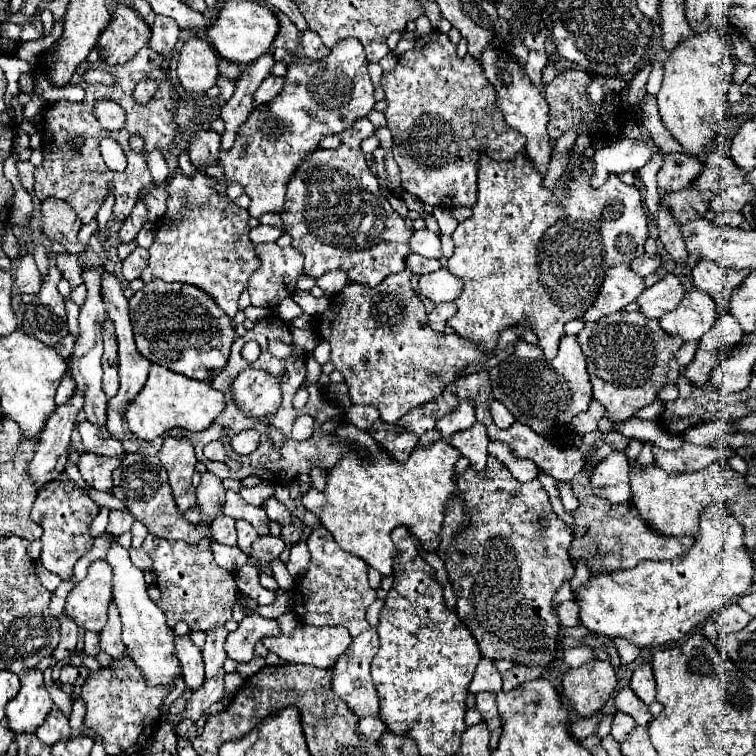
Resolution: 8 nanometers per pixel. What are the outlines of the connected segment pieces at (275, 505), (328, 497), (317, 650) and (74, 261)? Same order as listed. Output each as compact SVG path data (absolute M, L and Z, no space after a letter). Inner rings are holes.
M275 497L267 499L267 501L265 501L265 505L263 505L263 509L267 511L269 519L277 521L279 525L291 525L291 523L293 523L293 519L291 519L291 513L287 511L287 507L285 507L283 503L279 503Z
M343 423L335 431L335 439L339 443L347 443L351 451L345 451L343 457L337 461L335 467L327 473L327 485L325 491L317 491L315 487L309 487L307 493L303 493L301 503L307 511L315 513L325 529L329 529L335 537L335 541L349 553L365 559L373 569L377 569L381 575L393 573L393 559L395 559L395 547L391 541L391 529L403 525L411 527L411 533L421 541L421 545L427 551L435 551L439 545L439 529L443 523L443 507L449 501L449 497L455 493L455 461L459 459L459 451L451 447L447 439L435 441L429 447L417 445L409 459L405 463L399 463L395 457L391 457L375 439L367 433L357 429L351 423ZM369 447L369 453L359 453Z
M299 625L291 635L279 635L279 637L265 637L263 645L279 655L287 663L305 663L321 669L331 669L333 663L349 649L351 635L345 627L313 627L313 625Z
M49 251L49 255L53 255L55 263L57 263L57 269L61 271L63 279L69 281L71 287L77 287L83 279L81 279L81 273L83 273L83 265L79 263L79 259L85 255L85 251L81 251L81 255L73 255L69 251L65 253L57 253L57 251Z

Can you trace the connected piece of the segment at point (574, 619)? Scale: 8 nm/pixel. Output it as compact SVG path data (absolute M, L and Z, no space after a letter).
M575 599L561 603L557 613L559 613L559 619L561 619L561 623L565 627L579 627L581 625L581 621L579 621L579 605L577 605Z

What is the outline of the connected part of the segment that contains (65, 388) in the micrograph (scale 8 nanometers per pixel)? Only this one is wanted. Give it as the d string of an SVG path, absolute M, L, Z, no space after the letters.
M67 361L67 371L65 371L65 379L61 379L61 383L59 383L59 387L57 387L57 395L55 395L55 403L57 403L57 405L65 403L73 387L75 387L75 385L73 385L73 377L71 377L71 363Z

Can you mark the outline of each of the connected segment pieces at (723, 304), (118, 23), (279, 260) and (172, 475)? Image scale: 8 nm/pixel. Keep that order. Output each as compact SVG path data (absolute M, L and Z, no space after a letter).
M697 261L695 269L691 273L691 279L695 275L695 287L699 291L705 291L717 305L717 313L725 315L729 313L729 301L731 293L737 285L743 283L743 279L749 275L749 269L729 269L721 267L715 261Z
M117 5L111 25L101 33L97 45L103 49L101 59L111 65L125 65L143 47L149 47L149 25L137 17L131 7Z
M259 243L255 249L257 257L261 259L261 267L257 267L257 271L253 271L253 275L249 277L247 289L251 293L251 303L257 307L273 307L283 297L289 297L293 293L295 283L303 273L303 259L295 247L279 247L277 243Z
M167 437L157 457L169 475L169 485L173 489L175 503L181 511L187 511L195 505L195 487L191 475L195 471L195 449L187 437Z

